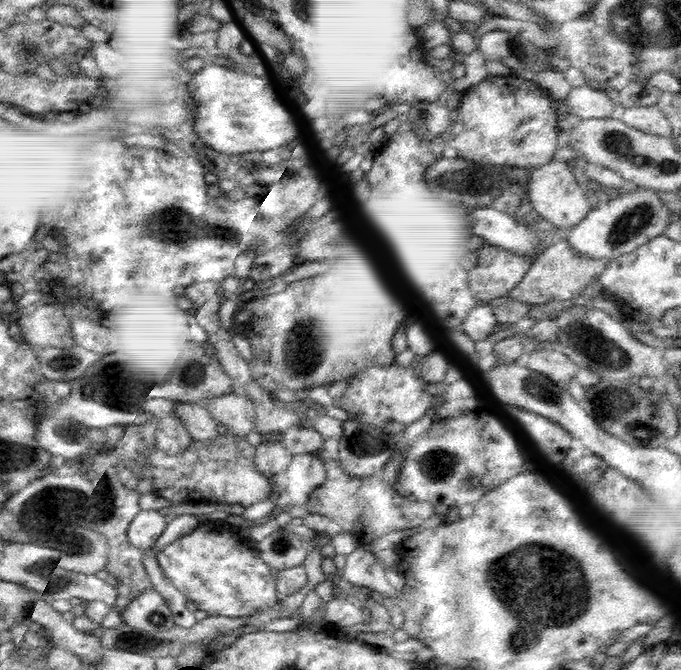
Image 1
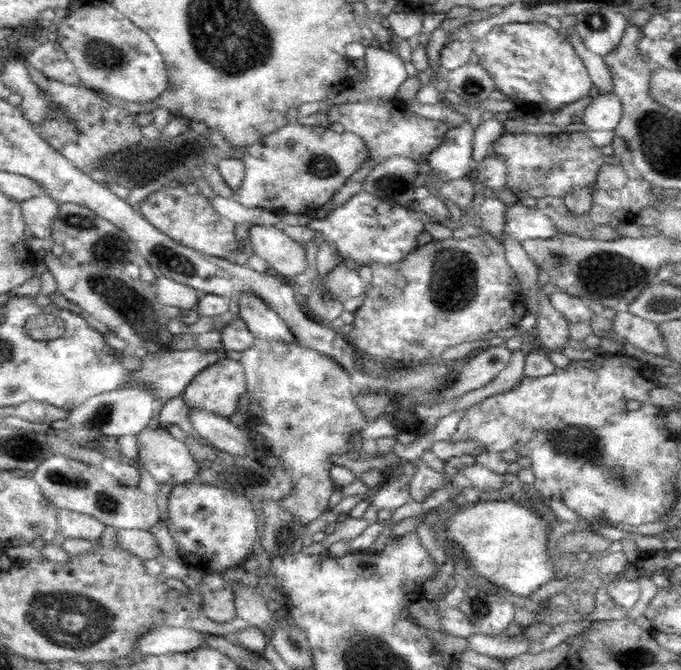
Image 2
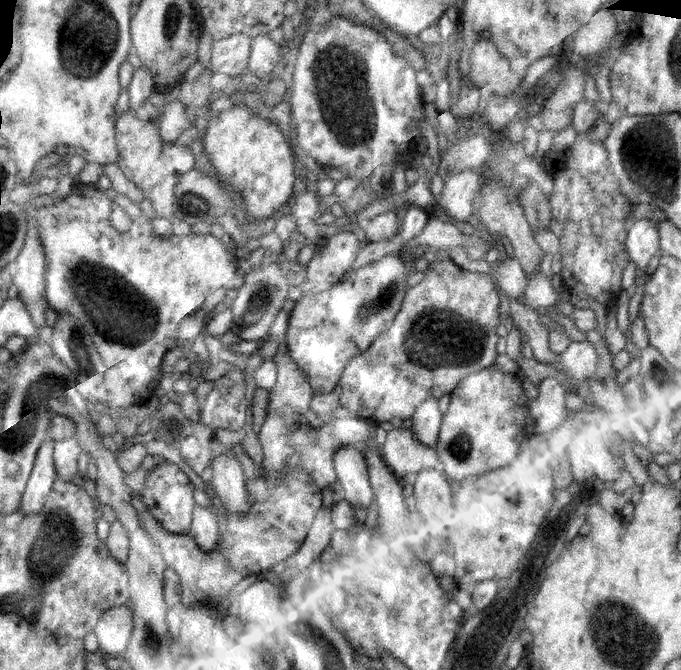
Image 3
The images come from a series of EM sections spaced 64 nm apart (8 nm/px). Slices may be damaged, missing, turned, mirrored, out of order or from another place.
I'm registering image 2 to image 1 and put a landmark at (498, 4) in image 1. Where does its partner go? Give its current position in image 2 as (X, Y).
(218, 646)

